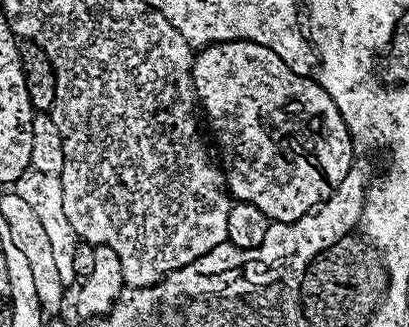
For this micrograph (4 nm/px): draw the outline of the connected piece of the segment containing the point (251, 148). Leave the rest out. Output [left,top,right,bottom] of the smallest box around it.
[190,40,356,224]

